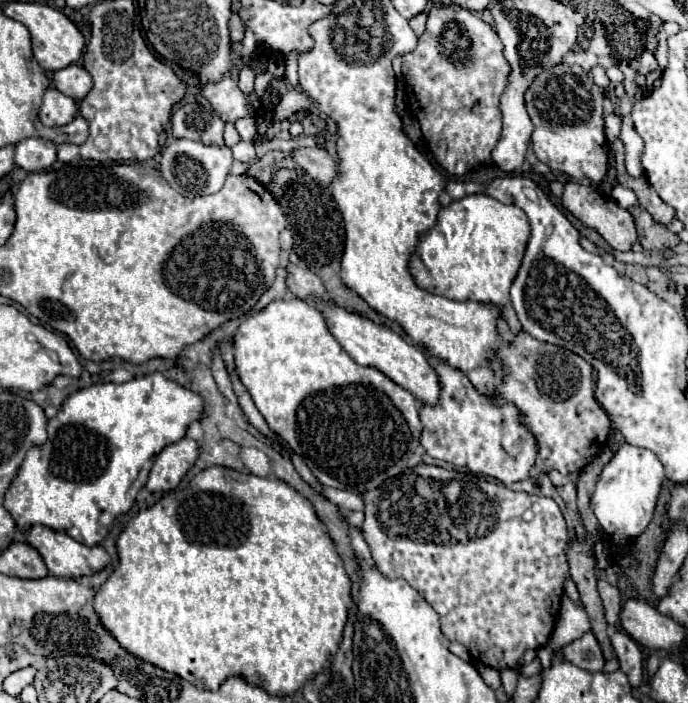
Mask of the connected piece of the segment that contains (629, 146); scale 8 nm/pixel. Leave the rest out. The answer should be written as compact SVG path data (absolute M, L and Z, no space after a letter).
M622 119L622 129L620 129L620 139L624 141L626 147L626 169L634 177L642 177L644 169L640 165L640 155L644 149L642 137L634 131L632 119Z

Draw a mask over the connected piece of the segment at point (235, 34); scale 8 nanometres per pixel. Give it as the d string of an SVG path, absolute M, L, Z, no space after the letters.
M232 13L232 17L230 17L230 37L234 43L242 41L242 37L244 37L244 23L238 13Z

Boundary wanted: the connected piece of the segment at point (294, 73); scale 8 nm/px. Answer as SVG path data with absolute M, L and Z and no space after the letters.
M292 51L288 53L288 59L286 59L286 79L292 83L292 85L298 85L298 53Z

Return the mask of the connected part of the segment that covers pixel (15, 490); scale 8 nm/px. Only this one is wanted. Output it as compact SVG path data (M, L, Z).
M150 373L128 383L98 383L72 393L58 415L48 421L48 441L44 447L32 447L4 497L4 507L16 521L16 527L26 533L34 525L70 535L72 539L94 547L108 535L112 521L130 509L128 489L138 477L140 469L152 463L154 457L170 443L184 439L192 421L204 417L204 399L166 379L162 373Z

